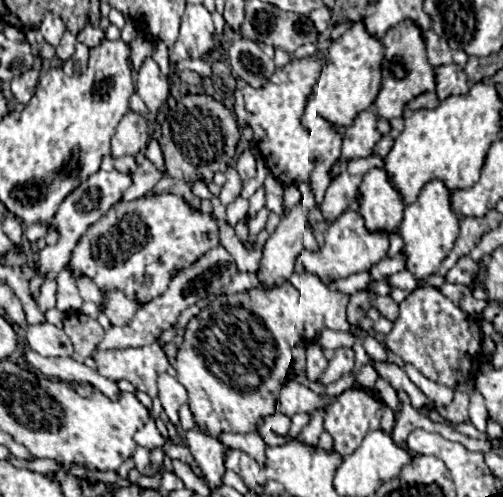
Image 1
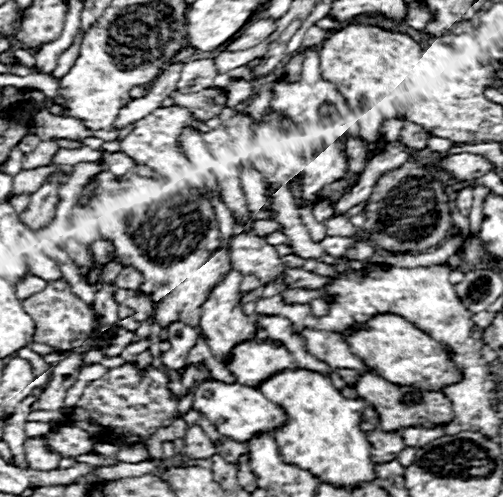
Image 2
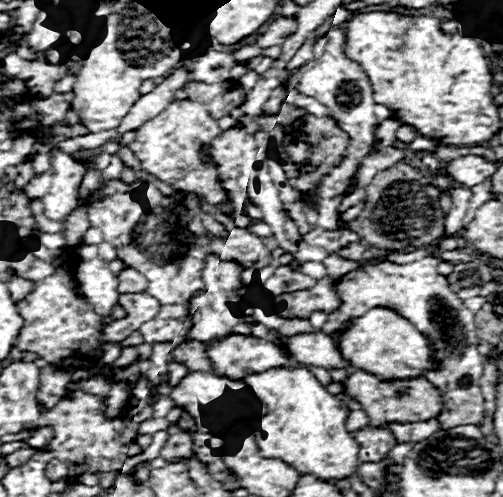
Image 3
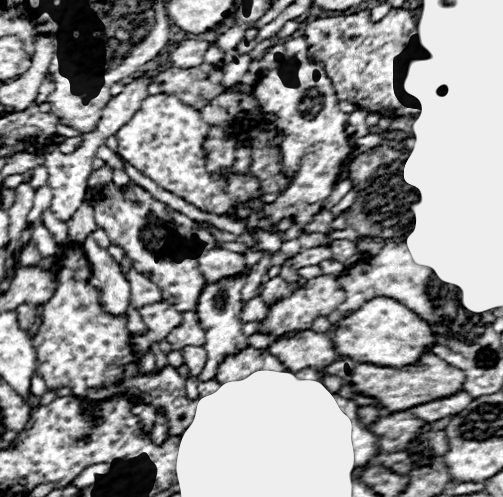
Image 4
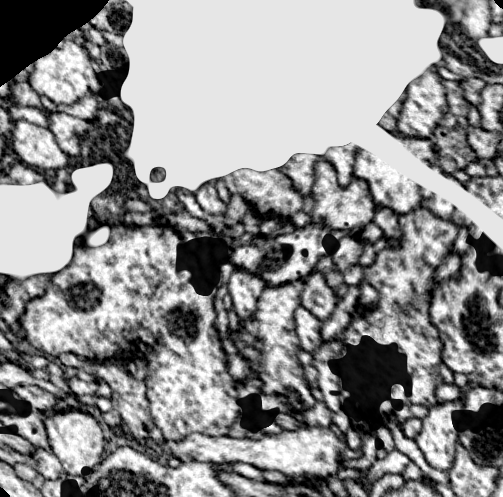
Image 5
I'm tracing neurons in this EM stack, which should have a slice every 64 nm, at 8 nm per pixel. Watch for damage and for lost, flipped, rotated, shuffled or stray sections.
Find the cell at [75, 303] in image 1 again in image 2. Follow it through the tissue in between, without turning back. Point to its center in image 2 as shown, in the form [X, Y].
[239, 89]

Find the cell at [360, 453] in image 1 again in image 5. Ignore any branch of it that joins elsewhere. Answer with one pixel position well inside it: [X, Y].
[439, 431]

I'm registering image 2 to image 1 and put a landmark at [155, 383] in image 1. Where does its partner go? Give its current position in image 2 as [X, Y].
[132, 151]

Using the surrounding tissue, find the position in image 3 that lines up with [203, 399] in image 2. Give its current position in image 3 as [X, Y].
[187, 393]

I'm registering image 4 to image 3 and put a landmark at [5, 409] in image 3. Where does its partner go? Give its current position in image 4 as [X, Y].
[46, 457]

